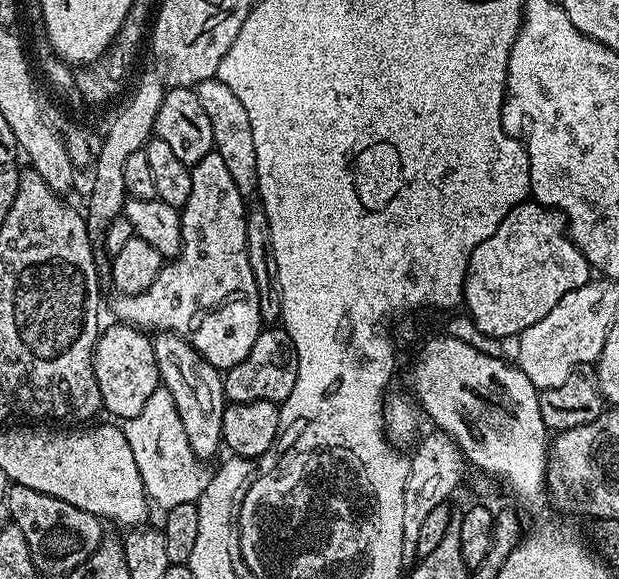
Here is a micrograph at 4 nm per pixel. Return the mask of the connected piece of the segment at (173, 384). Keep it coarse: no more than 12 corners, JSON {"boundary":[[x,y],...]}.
{"boundary":[[180,335],[153,342],[193,452],[221,451],[220,368]]}

